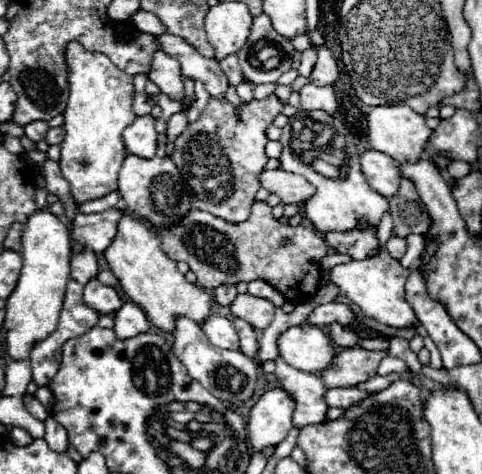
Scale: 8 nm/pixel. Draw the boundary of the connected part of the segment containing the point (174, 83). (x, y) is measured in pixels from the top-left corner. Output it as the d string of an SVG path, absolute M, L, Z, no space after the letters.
M155 51L151 57L151 69L149 69L149 79L159 85L159 89L169 95L175 101L181 101L185 95L183 87L183 75L179 69L179 61L165 51Z

